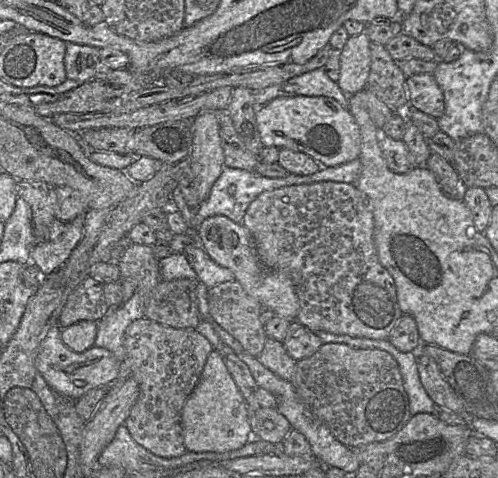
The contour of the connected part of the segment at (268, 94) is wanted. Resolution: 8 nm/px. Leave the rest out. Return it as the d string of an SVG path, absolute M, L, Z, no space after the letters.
M323 68L293 77L283 83L254 91L254 104L258 108L278 97L325 96L337 100L349 109L349 97L338 83L331 80Z

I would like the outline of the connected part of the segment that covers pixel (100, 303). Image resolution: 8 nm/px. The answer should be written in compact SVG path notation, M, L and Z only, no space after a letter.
M91 277L80 282L68 295L60 314L58 323L62 329L84 320L98 322L105 316L109 306L104 299L103 285Z

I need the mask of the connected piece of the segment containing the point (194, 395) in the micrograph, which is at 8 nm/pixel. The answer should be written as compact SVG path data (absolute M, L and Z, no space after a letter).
M216 350L209 354L200 380L185 402L181 426L184 445L191 452L237 450L253 438L247 403Z

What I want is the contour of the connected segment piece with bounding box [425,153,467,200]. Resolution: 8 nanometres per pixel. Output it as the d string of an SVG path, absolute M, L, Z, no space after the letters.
M431 153L425 166L433 172L441 190L448 197L455 200L464 199L467 187L450 162Z

